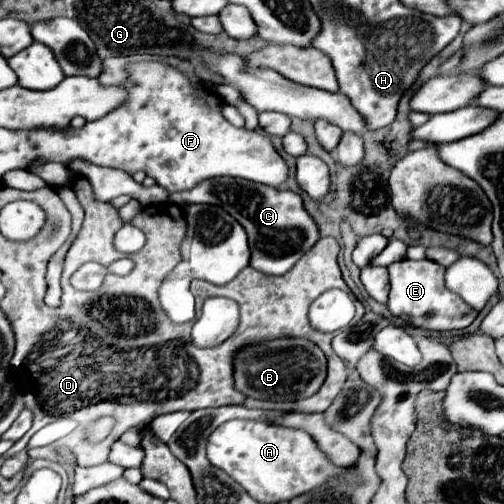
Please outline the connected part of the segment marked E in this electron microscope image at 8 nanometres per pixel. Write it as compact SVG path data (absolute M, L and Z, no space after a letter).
M402 259L392 265L388 265L390 271L390 299L388 299L388 309L392 311L394 317L404 319L406 323L414 327L422 327L428 331L460 331L466 329L474 319L476 311L468 307L458 295L452 295L444 287L444 267L432 261L412 261L412 259Z

